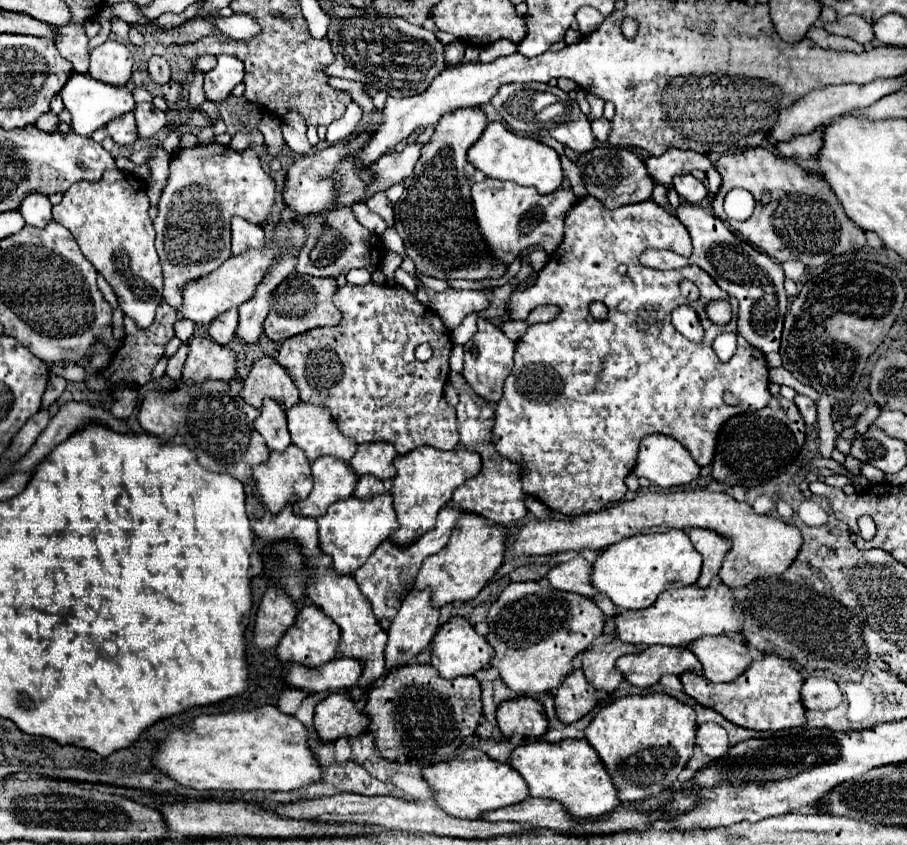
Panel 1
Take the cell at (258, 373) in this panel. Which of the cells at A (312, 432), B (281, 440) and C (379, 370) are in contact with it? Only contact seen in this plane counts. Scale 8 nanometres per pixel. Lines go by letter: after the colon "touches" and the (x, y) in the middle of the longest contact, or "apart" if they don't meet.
A: touches (293, 405)
B: touches (275, 401)
C: touches (289, 377)

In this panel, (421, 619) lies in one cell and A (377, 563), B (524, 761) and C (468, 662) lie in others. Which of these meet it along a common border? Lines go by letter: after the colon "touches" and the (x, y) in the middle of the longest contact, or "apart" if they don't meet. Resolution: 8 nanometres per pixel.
A: touches (401, 604)
B: apart
C: touches (435, 633)

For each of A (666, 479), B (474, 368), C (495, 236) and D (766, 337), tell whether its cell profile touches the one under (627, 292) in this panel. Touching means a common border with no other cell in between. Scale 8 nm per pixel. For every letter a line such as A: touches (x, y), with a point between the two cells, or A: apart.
A: touches (673, 439)
B: touches (508, 375)
C: touches (563, 229)
D: touches (723, 291)

